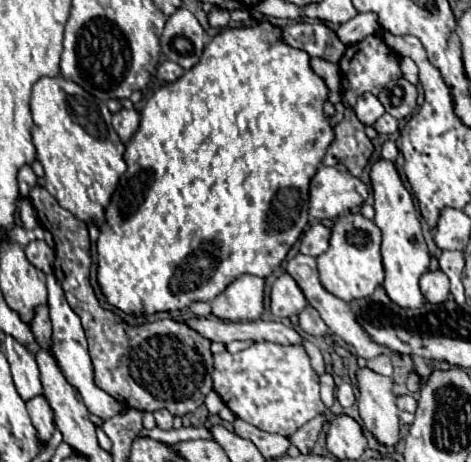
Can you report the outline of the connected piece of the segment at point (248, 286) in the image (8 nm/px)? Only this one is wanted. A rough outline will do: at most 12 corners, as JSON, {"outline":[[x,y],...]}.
{"outline":[[239,276],[211,302],[221,320],[259,320],[263,278]]}

